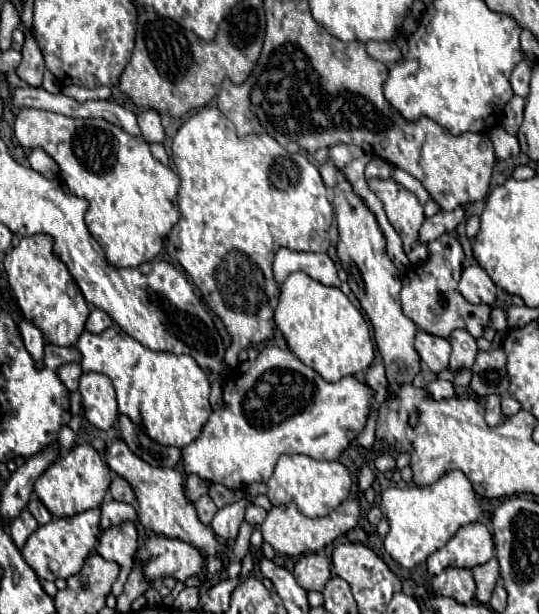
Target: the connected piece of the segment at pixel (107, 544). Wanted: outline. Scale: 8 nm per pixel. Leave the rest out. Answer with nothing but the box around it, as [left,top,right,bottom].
[98,522,138,598]

